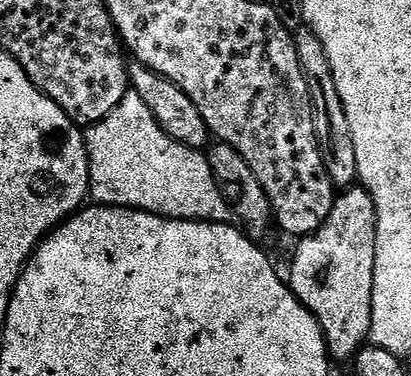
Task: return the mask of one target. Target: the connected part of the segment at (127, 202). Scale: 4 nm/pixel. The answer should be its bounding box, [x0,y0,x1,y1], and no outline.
[86,91,229,222]

